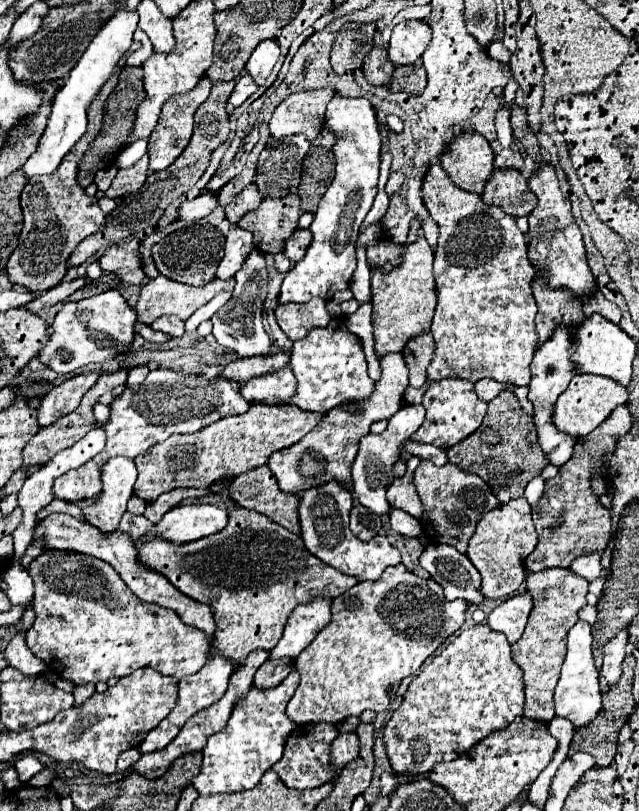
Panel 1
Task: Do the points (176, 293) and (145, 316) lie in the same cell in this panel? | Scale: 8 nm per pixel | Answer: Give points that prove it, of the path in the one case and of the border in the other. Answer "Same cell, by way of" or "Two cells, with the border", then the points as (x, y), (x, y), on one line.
Same cell, by way of (161, 302)

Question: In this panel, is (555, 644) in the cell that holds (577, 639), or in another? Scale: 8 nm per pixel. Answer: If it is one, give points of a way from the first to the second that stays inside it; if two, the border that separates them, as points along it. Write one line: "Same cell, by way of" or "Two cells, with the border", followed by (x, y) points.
Two cells, with the border (556, 716), (553, 695), (566, 657), (567, 635), (570, 628), (574, 627), (579, 618)

